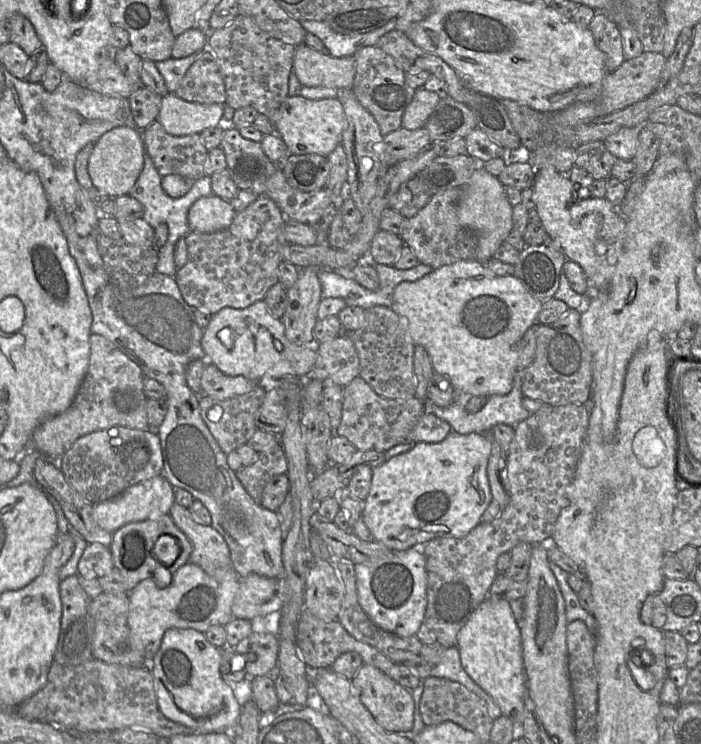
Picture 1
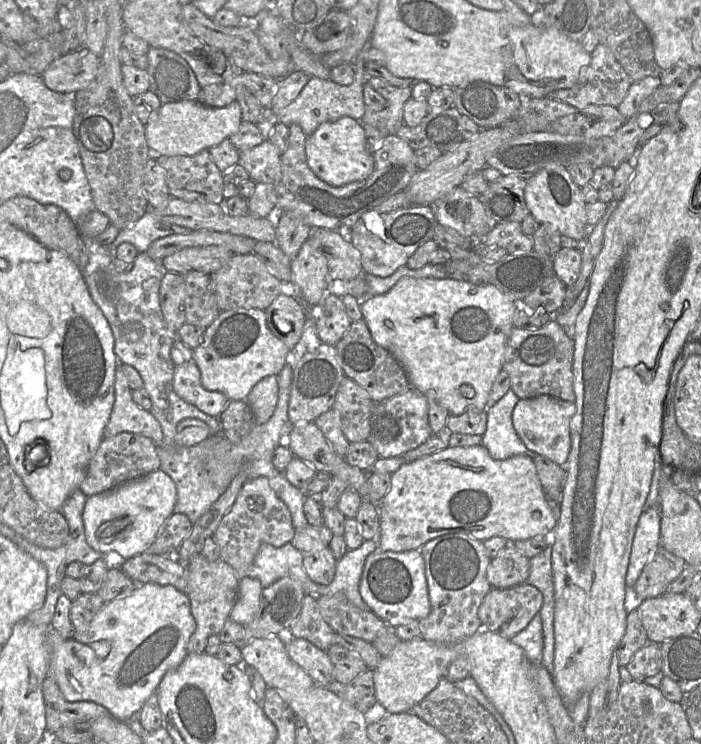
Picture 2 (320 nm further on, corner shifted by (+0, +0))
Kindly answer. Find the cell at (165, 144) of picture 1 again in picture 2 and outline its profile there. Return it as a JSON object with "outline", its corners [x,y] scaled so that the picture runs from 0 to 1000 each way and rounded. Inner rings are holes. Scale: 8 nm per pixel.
{"outline":[[[291,200],[274,210],[237,210],[221,206],[217,212],[223,215],[224,220],[234,230],[237,247],[244,265],[267,272],[318,273],[318,233],[302,216],[298,202]]]}

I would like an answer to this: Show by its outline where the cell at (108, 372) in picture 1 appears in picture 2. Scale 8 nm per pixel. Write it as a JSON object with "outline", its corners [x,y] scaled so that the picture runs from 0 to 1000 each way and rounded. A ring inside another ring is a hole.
{"outline":[[[171,493],[165,497],[163,520],[164,538],[147,589],[184,581],[214,589],[223,601],[230,599],[233,581],[228,569],[214,552],[205,551],[191,540],[188,524]]]}

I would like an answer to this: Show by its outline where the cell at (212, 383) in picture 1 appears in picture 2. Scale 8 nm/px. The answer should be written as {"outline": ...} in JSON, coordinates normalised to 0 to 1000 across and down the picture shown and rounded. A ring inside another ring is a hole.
{"outline":[[[277,485],[251,491],[247,524],[262,539],[292,556],[311,562],[327,536],[312,526],[294,524],[287,516],[285,497]]]}

